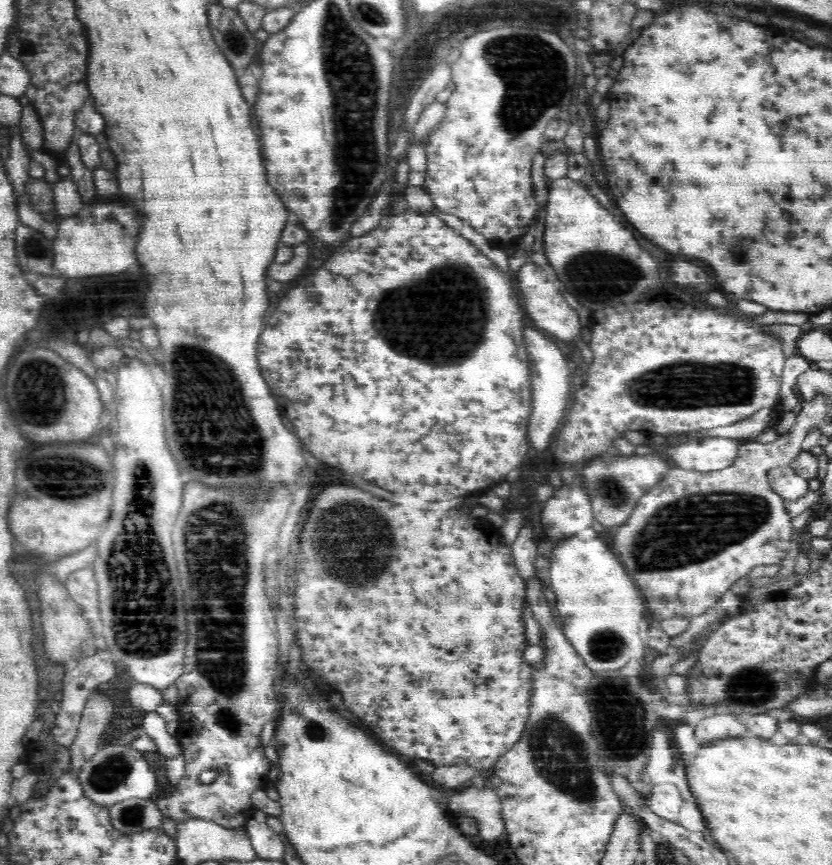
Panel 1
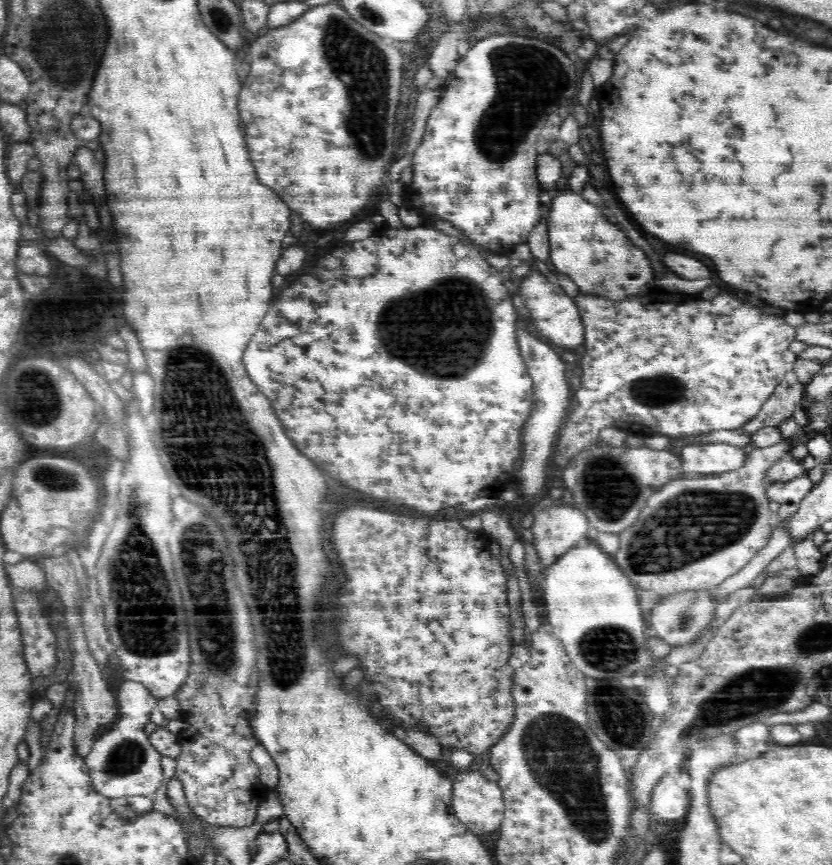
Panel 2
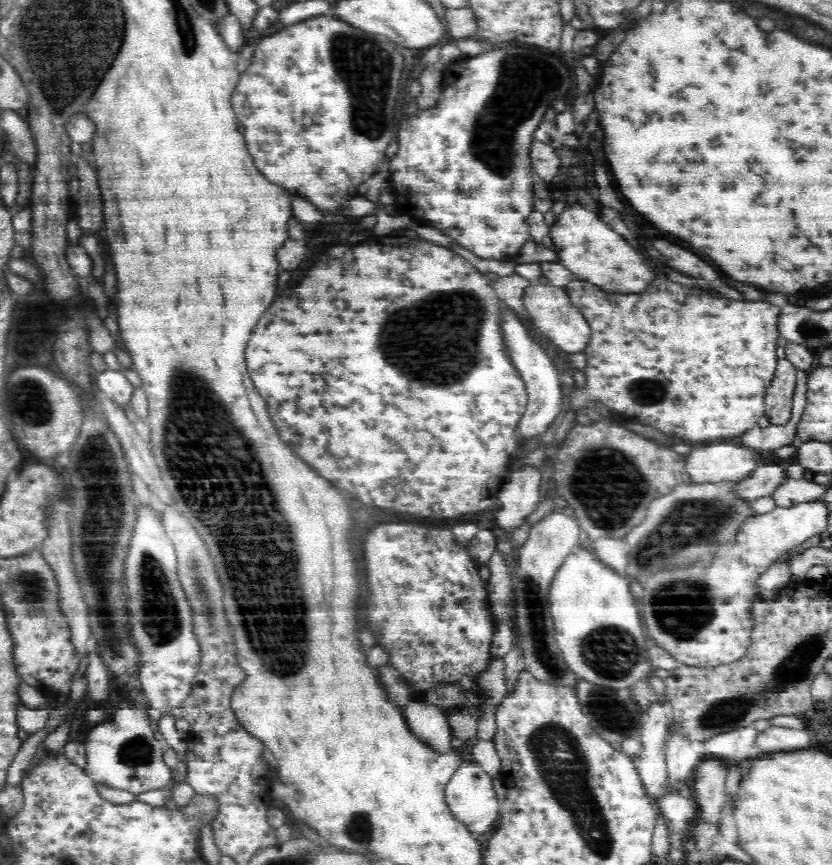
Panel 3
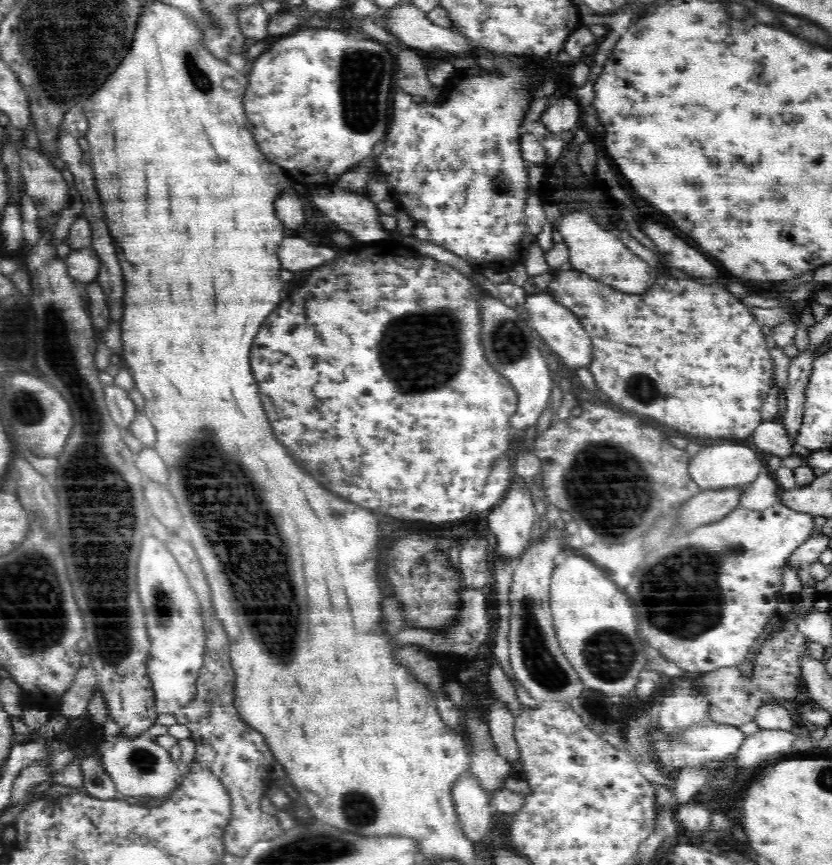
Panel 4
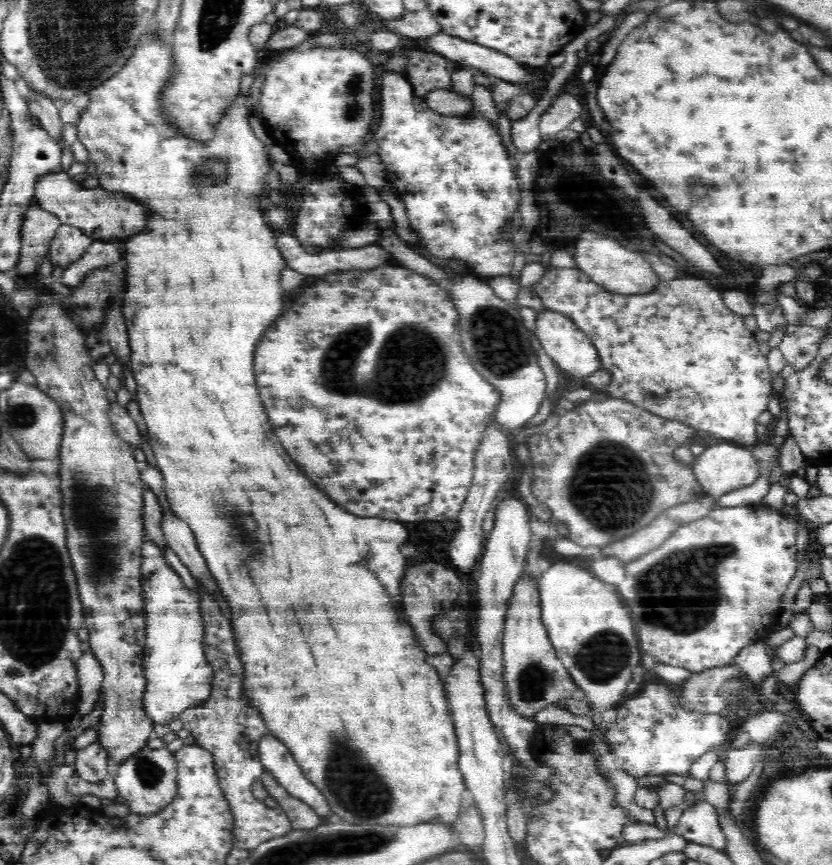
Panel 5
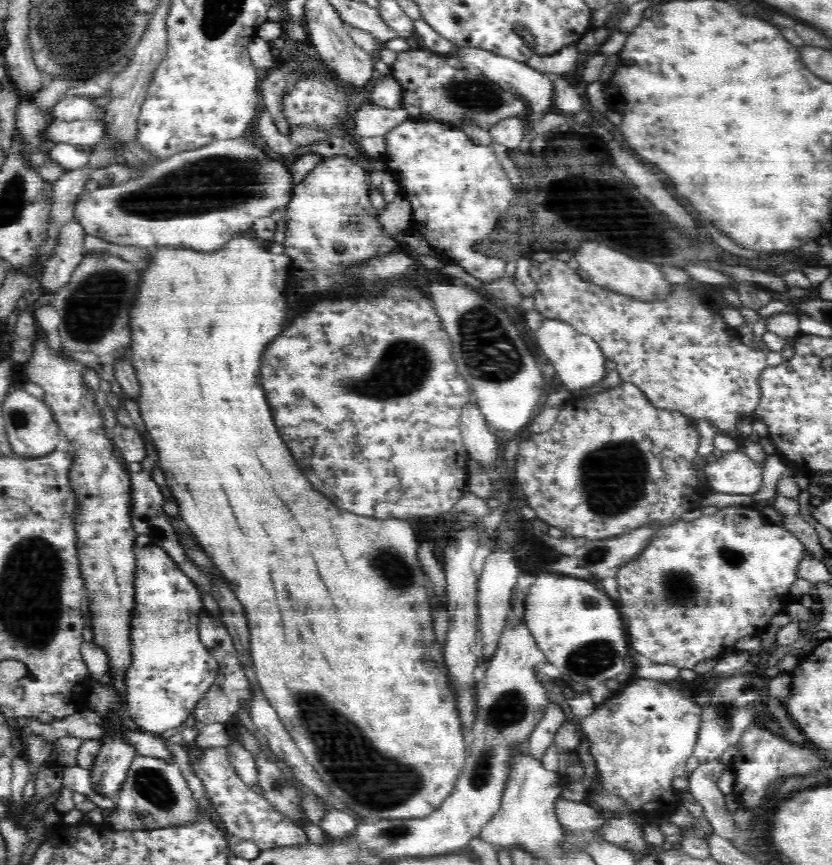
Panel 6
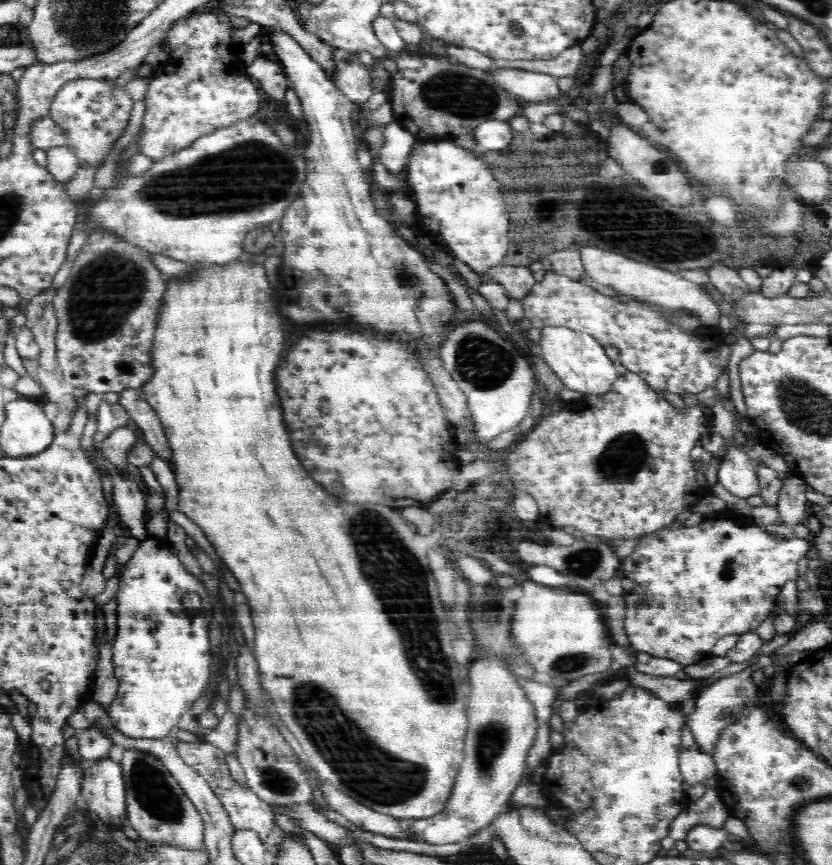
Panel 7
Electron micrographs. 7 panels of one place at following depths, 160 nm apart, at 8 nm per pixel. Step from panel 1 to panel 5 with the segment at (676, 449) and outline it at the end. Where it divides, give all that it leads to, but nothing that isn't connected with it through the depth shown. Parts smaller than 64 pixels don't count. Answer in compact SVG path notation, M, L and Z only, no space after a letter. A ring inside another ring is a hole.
M715 444L696 458L692 466L698 482L703 486L706 496L713 499L730 493L734 489L754 486L755 482L761 477L762 471L759 460L755 457L753 450L748 450L744 445Z

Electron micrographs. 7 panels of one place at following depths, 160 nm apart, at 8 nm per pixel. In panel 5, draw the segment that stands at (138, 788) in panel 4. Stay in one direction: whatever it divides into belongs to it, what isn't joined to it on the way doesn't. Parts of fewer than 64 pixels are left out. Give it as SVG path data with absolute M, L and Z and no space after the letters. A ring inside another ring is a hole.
M145 747L140 753L134 754L130 761L124 762L124 766L118 768L118 775L113 782L118 789L120 800L130 807L128 816L150 818L164 812L175 802L179 787L178 774L175 756L168 749L150 750Z

